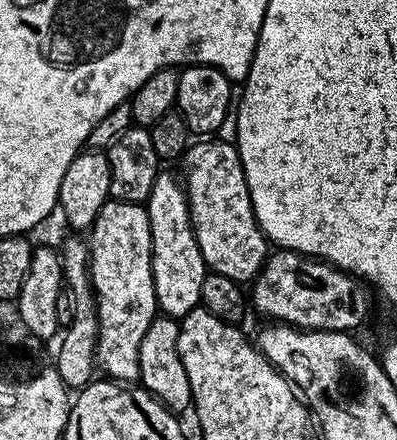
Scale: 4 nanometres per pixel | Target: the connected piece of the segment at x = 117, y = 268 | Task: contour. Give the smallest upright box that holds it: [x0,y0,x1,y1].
[89,198,157,385]

